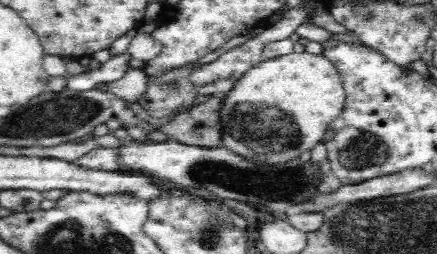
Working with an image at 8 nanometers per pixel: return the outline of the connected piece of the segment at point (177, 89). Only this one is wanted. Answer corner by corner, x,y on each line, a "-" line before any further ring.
188,64
155,79
149,80
149,87
144,98
139,100
140,106
154,118
162,118
174,109
185,106
187,110
195,98
190,91
188,76
196,66

